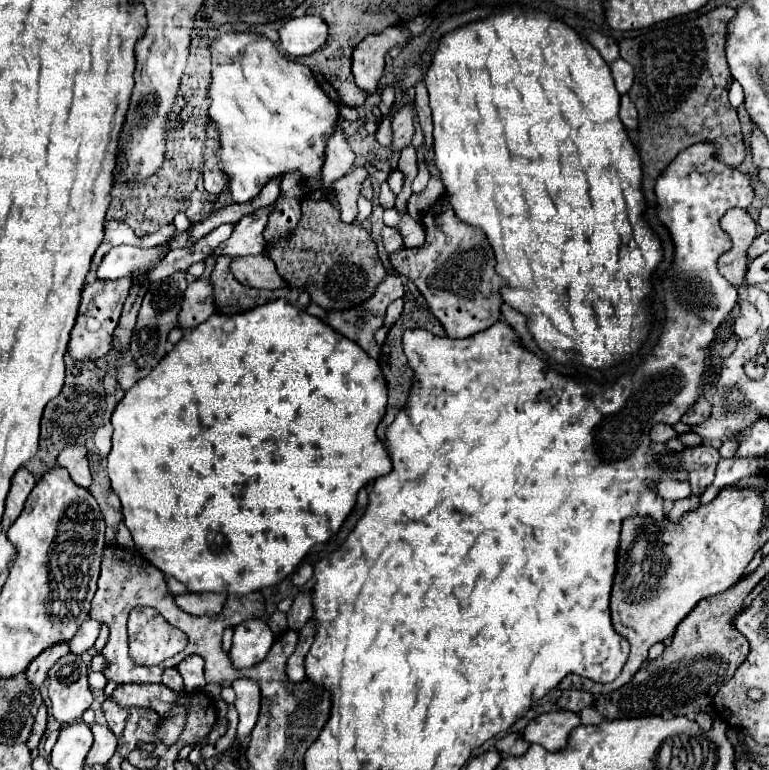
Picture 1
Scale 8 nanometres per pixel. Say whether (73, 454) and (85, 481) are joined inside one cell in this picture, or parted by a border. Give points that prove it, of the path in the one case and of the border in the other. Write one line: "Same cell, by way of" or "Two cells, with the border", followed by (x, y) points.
Same cell, by way of (71, 469)

